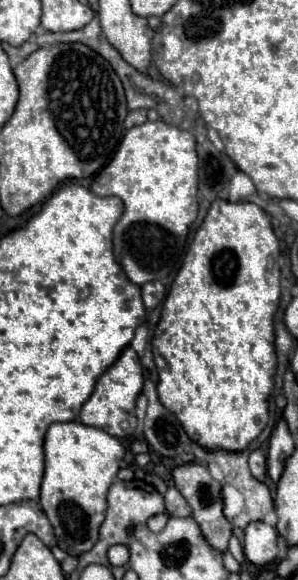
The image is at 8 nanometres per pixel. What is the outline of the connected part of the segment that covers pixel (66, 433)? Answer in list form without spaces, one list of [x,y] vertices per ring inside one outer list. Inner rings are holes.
[[[77,421],[53,423],[45,435],[45,475],[39,503],[53,525],[57,547],[79,557],[99,541],[99,527],[105,521],[107,491],[119,471],[125,447],[109,433]]]

